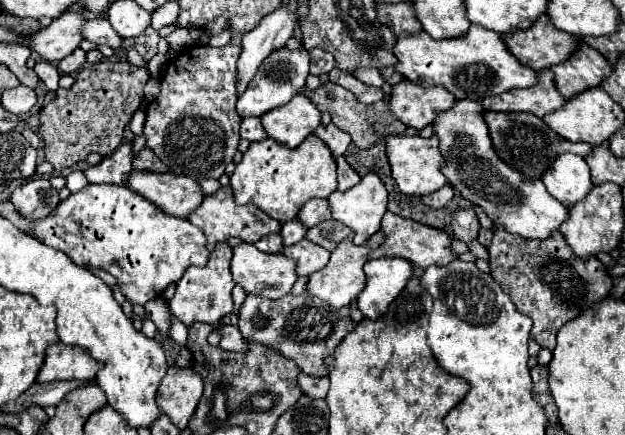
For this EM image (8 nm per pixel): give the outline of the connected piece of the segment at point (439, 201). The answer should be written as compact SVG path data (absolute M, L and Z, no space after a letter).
M445 185L445 187L441 187L439 191L429 193L429 195L421 197L421 199L423 199L425 205L429 205L429 207L433 207L433 209L443 209L443 207L447 207L447 203L453 199L453 195L455 195L455 189L453 189L451 185Z

